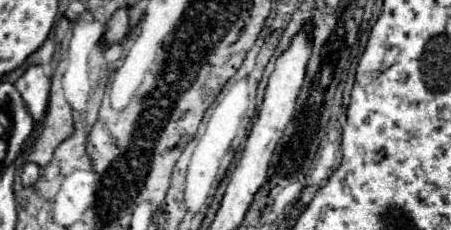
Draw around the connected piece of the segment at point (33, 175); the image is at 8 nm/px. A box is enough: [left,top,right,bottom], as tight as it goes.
[21,163,39,187]

